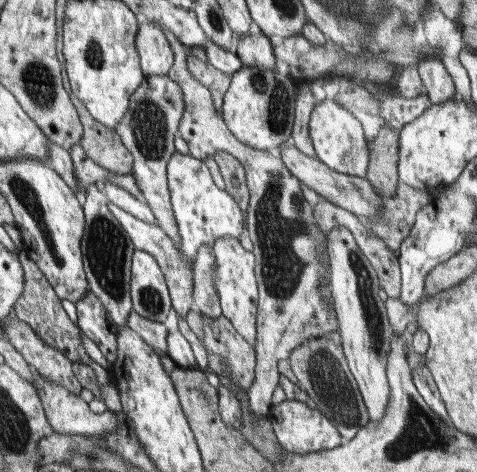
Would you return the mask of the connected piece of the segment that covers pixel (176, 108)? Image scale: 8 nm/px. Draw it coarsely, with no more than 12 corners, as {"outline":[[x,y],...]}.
{"outline":[[145,76],[115,128],[156,222],[180,247],[166,166],[185,103]]}

